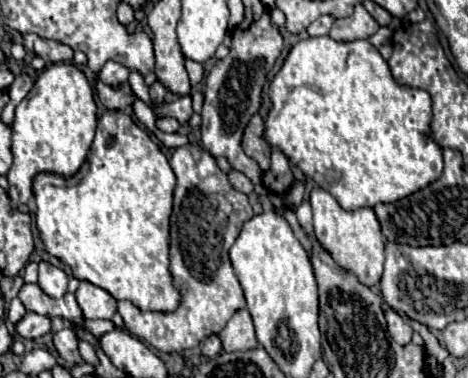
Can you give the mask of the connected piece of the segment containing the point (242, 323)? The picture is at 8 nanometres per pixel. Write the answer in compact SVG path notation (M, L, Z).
M247 309L237 311L225 329L219 333L225 351L249 351L257 349L259 341L255 337L255 327Z

